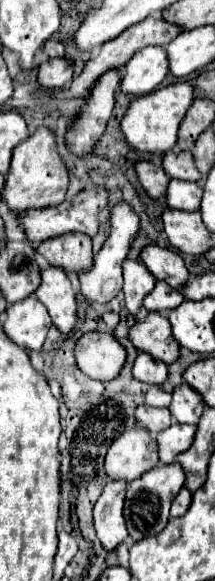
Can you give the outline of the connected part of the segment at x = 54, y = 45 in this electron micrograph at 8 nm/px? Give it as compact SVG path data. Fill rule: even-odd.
M49 38L43 50L45 50L45 54L47 54L49 58L63 56L63 54L65 54L65 42L61 42L61 40L57 40L57 38Z

